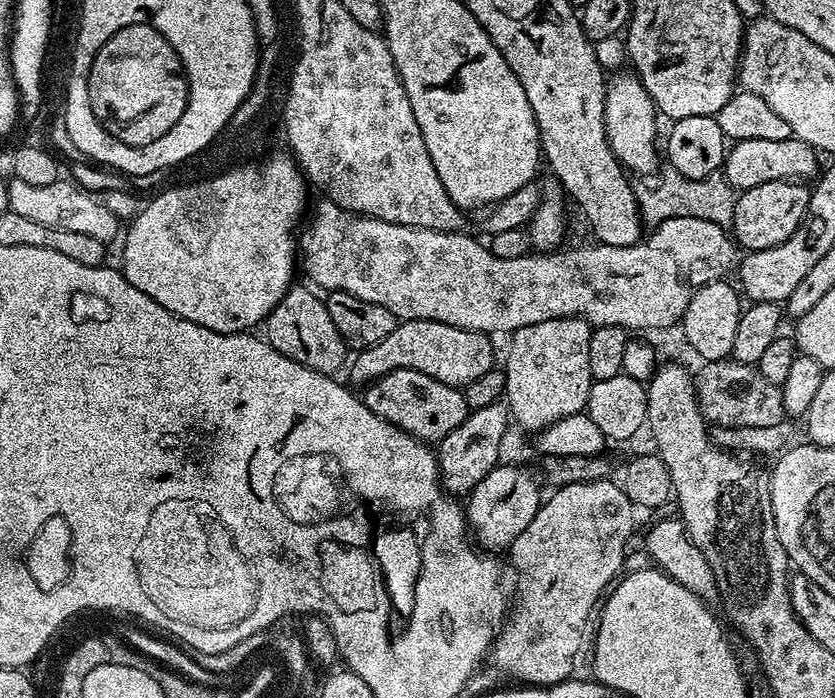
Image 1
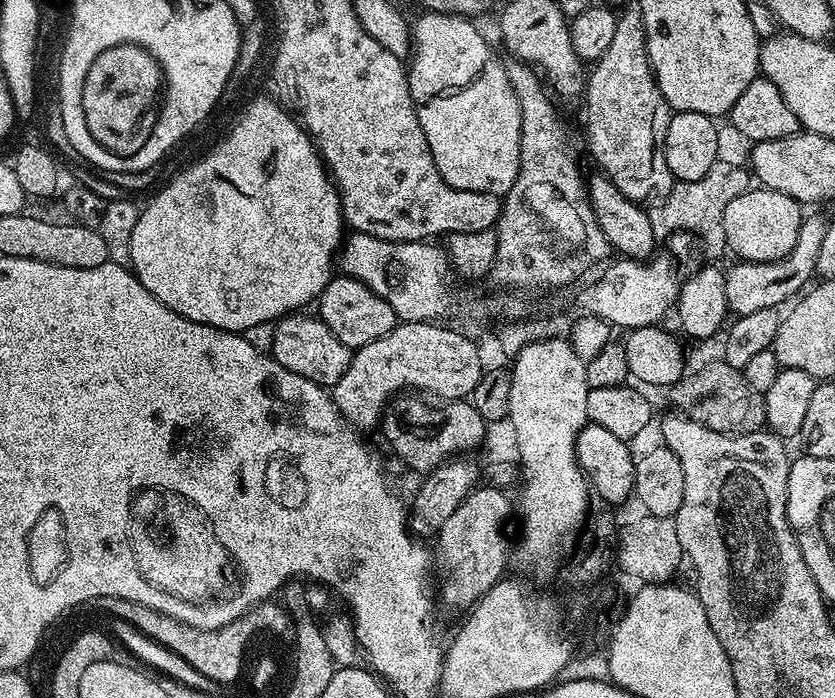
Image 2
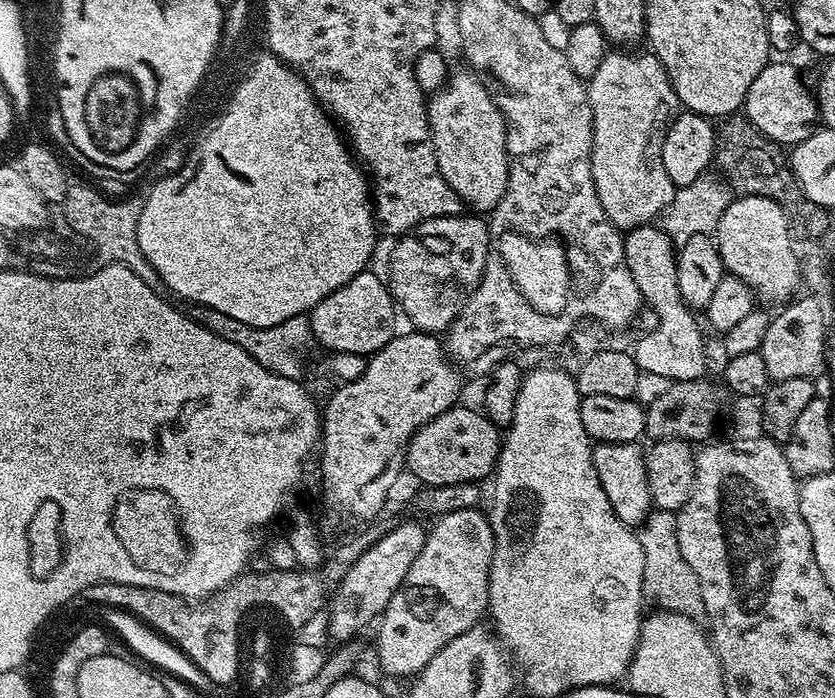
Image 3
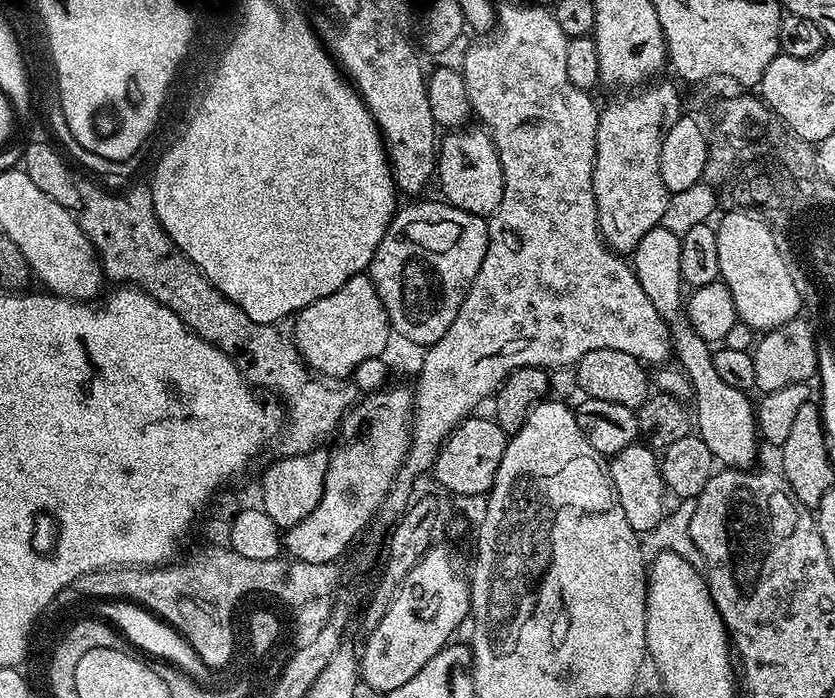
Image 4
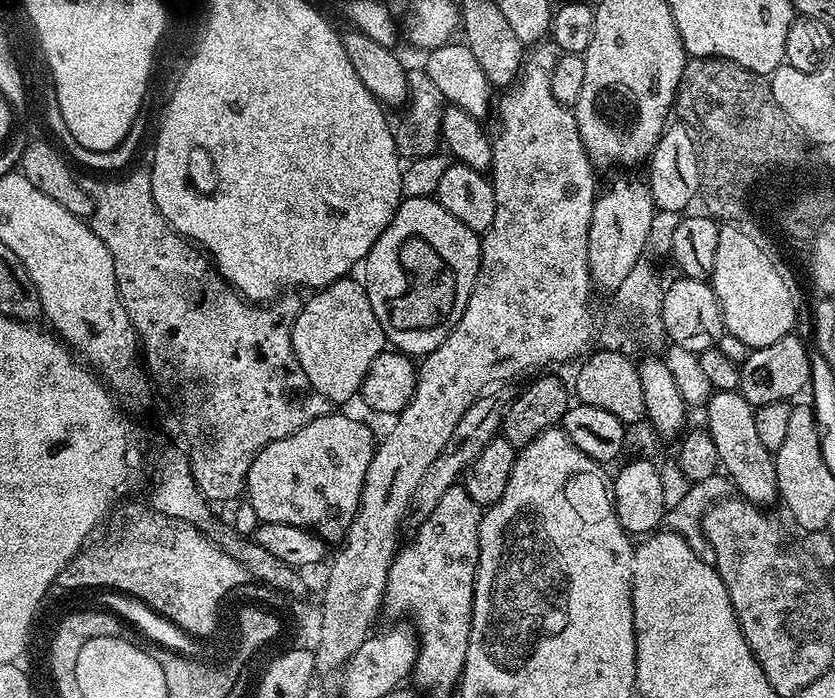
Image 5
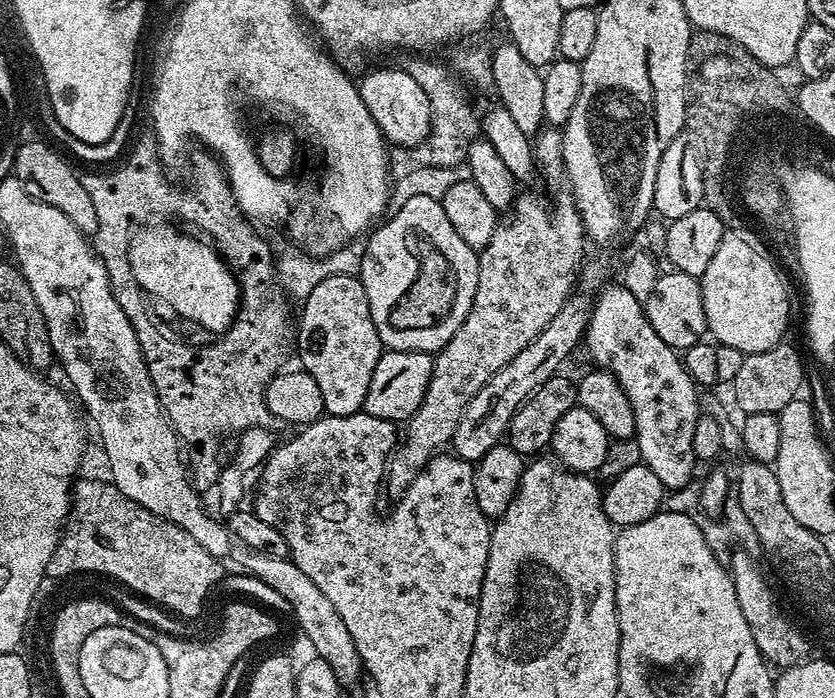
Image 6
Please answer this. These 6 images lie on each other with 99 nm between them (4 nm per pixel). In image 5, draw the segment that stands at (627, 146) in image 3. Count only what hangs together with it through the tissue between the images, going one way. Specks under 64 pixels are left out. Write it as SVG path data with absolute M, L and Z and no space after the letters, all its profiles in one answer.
M620 176L608 189L601 191L596 197L596 205L592 208L592 221L588 231L588 265L592 275L593 285L597 289L618 288L626 279L626 274L634 269L640 256L645 255L647 235L650 234L651 219L654 218L657 206L652 201L652 191L643 179L635 180L632 176Z

